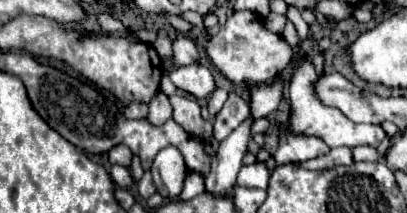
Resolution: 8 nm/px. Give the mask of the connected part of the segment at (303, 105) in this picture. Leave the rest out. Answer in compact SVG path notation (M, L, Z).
M310 60L302 62L302 66L298 66L298 74L294 74L294 78L290 78L290 116L286 120L286 128L292 134L304 134L304 136L316 136L322 138L330 148L336 146L378 146L380 140L386 136L384 130L376 124L356 124L352 120L348 120L340 110L334 110L330 106L322 106L322 102L318 102L316 94L314 94L314 82L318 80L314 66Z

